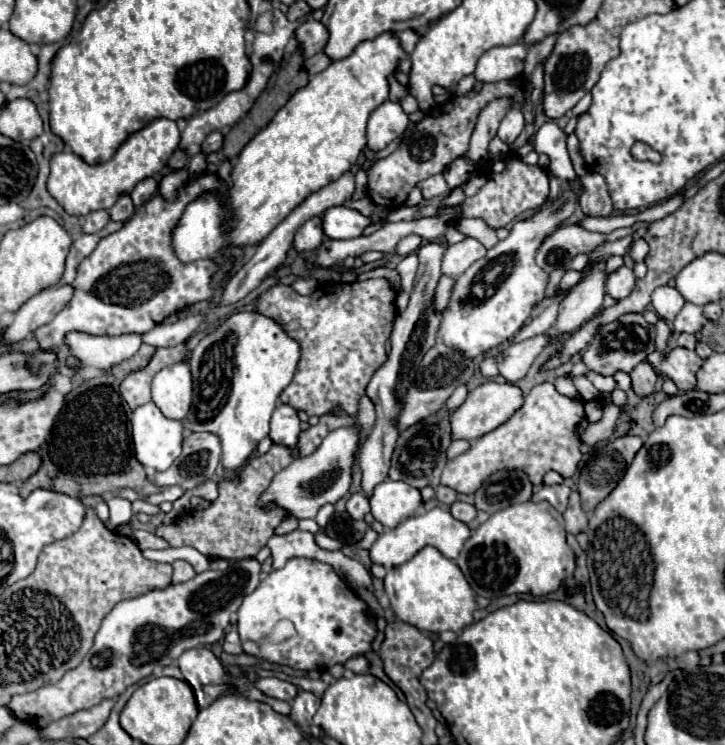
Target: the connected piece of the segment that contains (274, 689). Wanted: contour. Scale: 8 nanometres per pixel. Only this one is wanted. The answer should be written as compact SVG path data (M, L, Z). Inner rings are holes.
M276 677L260 678L256 682L256 688L260 688L266 696L286 700L286 702L292 702L294 696L298 694L298 688L294 684Z

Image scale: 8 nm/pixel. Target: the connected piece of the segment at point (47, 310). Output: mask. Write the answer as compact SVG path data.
M52 286L44 292L32 296L22 308L14 314L12 324L4 330L2 344L14 344L24 340L36 328L48 324L72 298L72 286Z

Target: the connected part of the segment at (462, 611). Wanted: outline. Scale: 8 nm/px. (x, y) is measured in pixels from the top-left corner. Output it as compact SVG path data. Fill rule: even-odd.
M432 546L422 548L406 564L388 570L384 578L384 588L394 614L402 622L418 630L434 632L434 634L440 634L446 630L460 632L462 628L472 624L476 600L470 584L464 580L464 574L460 572L460 568L452 560L444 558Z

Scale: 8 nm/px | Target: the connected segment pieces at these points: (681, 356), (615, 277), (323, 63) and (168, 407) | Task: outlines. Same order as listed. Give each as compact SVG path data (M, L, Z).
M672 348L668 354L654 350L648 358L648 364L662 376L672 380L680 392L688 392L696 388L696 372L702 366L702 358L694 350L686 348Z
M622 266L622 268L618 268L616 272L612 272L612 274L608 276L608 282L606 282L606 292L608 292L614 300L626 298L626 296L632 292L634 282L636 282L636 278L634 278L632 268Z
M318 52L316 56L306 58L304 64L302 64L302 68L304 68L308 74L318 74L318 72L322 72L328 64L330 64L330 60L326 58L326 54L324 54L324 52Z
M186 362L162 368L152 380L152 402L170 420L184 420L192 404L192 376Z

